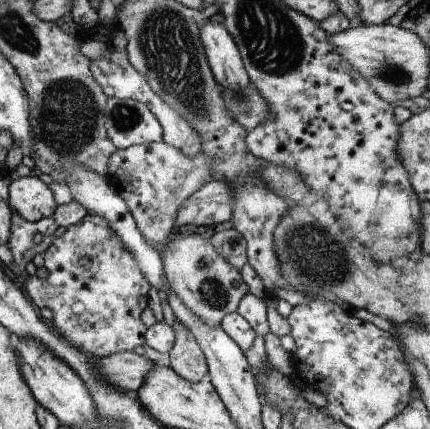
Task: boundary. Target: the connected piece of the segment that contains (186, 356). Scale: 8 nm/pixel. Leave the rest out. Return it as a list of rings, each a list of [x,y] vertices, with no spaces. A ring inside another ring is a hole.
[[[174,321],[173,329],[176,343],[170,351],[170,367],[190,383],[200,383],[207,379],[209,368],[194,335],[180,321]]]

